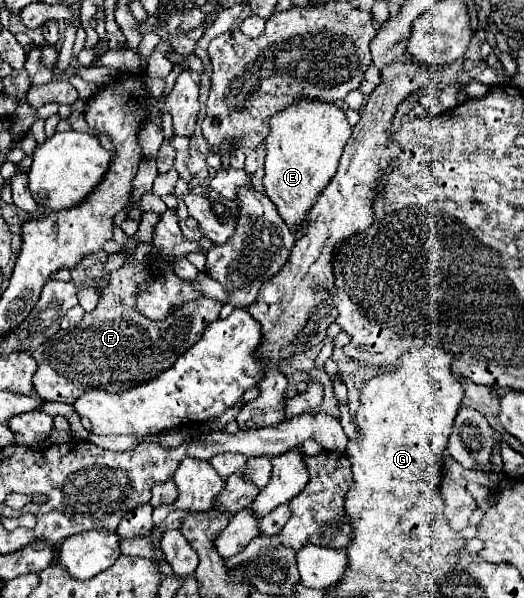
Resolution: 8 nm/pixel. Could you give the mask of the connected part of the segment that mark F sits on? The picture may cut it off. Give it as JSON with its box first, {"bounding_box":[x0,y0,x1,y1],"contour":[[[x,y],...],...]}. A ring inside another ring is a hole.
{"bounding_box":[32,262,222,404],"contour":[[[124,262],[110,274],[108,288],[100,290],[100,302],[94,312],[86,314],[72,330],[60,330],[44,346],[32,350],[38,364],[34,374],[34,390],[48,402],[72,404],[82,390],[128,390],[140,382],[148,382],[168,370],[180,354],[192,348],[208,324],[218,320],[222,304],[210,298],[198,298],[162,322],[152,322],[136,310],[136,294],[144,286],[148,264]]]}

